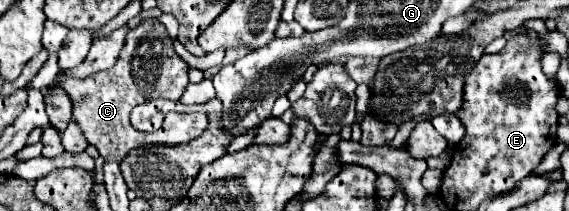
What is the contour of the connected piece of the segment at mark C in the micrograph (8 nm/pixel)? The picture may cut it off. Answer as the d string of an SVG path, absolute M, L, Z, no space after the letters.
M145 20L127 34L125 46L113 68L109 68L107 72L93 74L85 80L61 78L61 86L73 100L73 116L79 128L83 130L87 140L99 150L105 162L109 160L121 162L133 148L155 142L153 134L143 134L131 128L129 114L133 106L145 104L155 98L169 98L169 100L181 98L181 94L189 84L189 76L187 76L187 68L173 68L173 64L177 62L179 58L173 52L173 42L169 40L165 28L157 20Z

